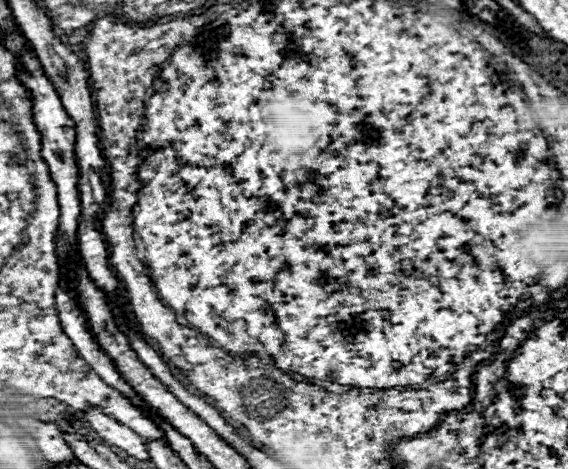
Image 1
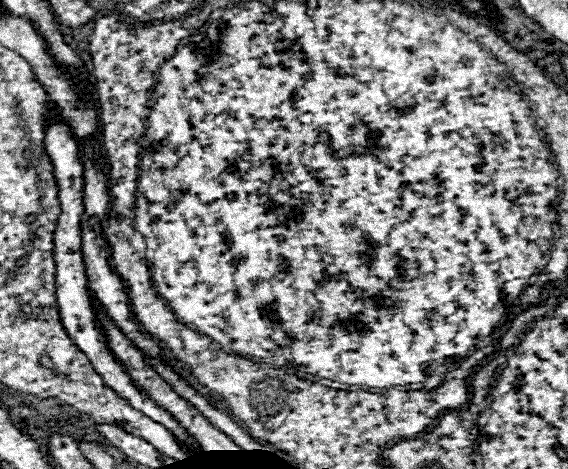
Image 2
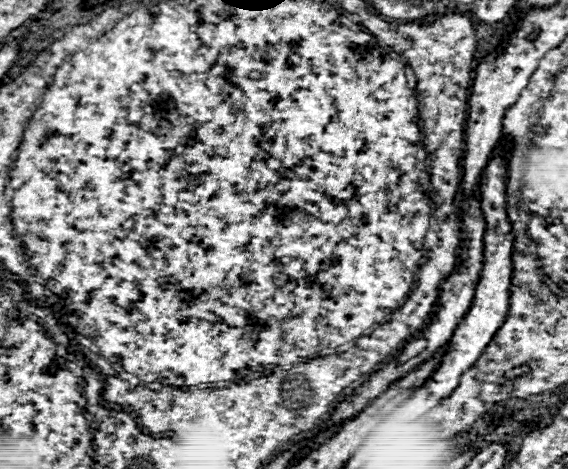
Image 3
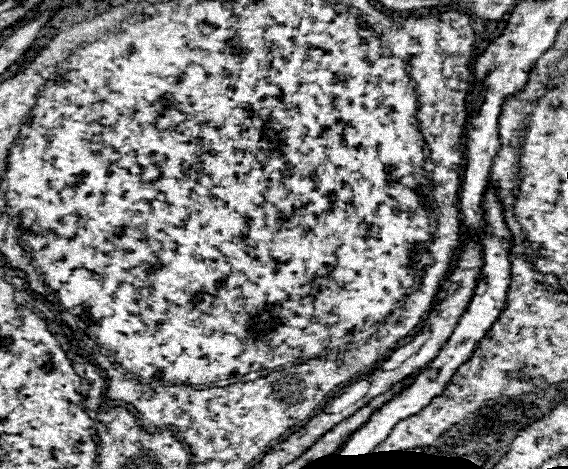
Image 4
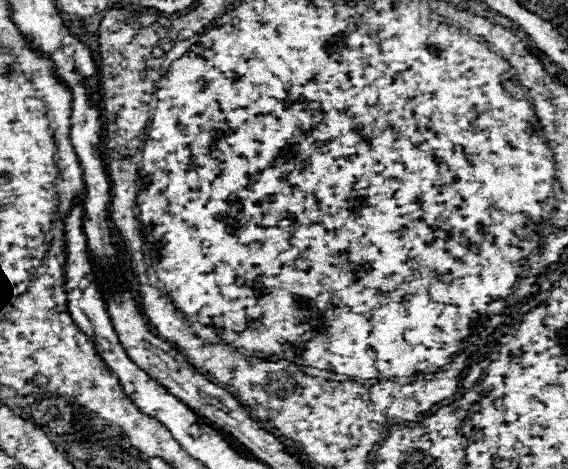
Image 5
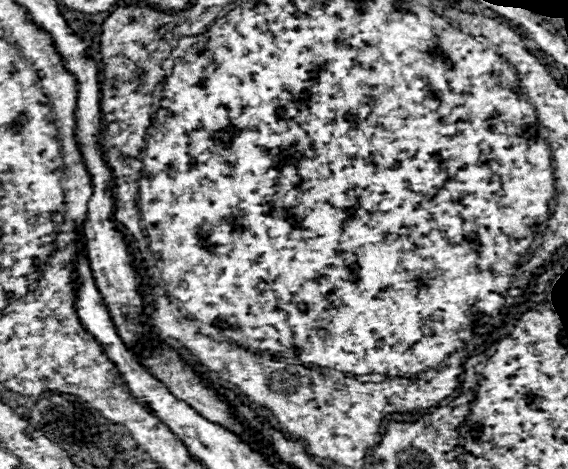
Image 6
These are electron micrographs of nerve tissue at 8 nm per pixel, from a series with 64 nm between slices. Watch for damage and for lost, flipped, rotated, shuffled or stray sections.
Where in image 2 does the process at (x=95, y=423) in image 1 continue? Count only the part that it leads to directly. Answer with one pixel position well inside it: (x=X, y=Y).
(x=135, y=449)

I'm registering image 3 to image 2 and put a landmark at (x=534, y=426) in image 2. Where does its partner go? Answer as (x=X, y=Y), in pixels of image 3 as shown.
(x=33, y=426)

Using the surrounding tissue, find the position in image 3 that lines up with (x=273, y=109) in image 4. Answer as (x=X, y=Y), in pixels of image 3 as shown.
(x=271, y=111)

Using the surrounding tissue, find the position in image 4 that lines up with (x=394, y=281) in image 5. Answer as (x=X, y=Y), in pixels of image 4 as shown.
(x=180, y=284)

